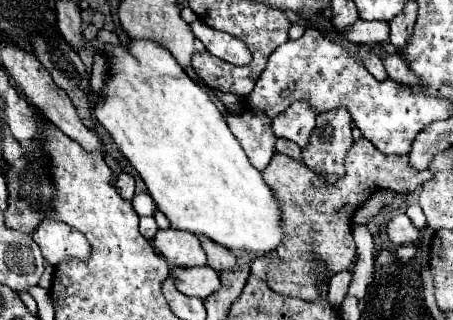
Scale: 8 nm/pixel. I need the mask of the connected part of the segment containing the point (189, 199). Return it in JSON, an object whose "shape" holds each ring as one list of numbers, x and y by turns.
{"shape":[[93,40,93,46,97,50,105,50,111,60,105,96,95,104,93,114,97,122,101,122,103,128,111,134,123,156,137,170,149,190,149,196,167,216,171,226,197,236,207,236,215,244,221,244,223,248,237,254,247,254,251,258,277,252,287,236,279,200,271,186,265,184,261,172,249,162,245,150,231,134,225,116,213,104,207,90,193,82,175,62,169,50,155,42,135,40,113,48]]}

